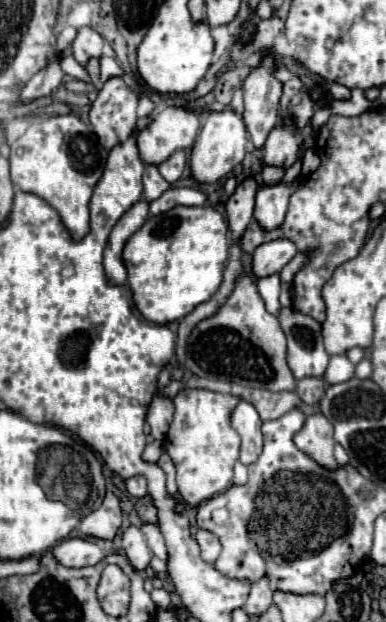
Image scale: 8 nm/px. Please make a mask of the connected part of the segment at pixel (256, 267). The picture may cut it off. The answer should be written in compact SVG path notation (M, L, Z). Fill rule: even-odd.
M272 240L258 246L252 254L252 274L256 278L266 278L280 274L280 270L296 256L296 246L290 240Z

